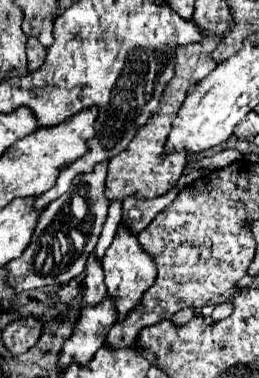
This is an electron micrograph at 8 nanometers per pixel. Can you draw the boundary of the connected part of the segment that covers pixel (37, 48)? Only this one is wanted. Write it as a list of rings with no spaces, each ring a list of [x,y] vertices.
[[[29,37],[29,41],[27,41],[27,61],[29,61],[29,71],[37,71],[37,69],[43,65],[45,55],[47,55],[45,47],[43,47],[39,41],[35,41],[35,37]]]

